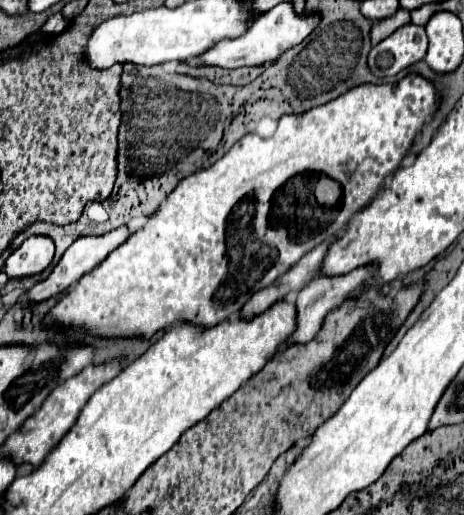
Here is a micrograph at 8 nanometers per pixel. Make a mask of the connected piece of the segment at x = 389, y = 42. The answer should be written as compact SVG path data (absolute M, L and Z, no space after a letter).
M408 24L396 30L392 38L386 38L386 42L380 42L370 50L368 66L378 78L396 76L408 66L420 62L426 56L426 48L428 38L424 28Z

